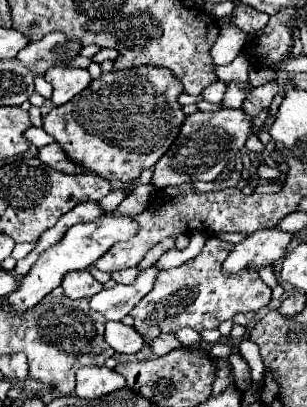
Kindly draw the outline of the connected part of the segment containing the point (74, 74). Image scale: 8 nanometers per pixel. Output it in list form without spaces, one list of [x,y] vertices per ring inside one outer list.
[[[52,65],[44,79],[54,87],[54,93],[50,97],[50,101],[54,105],[62,105],[68,103],[74,95],[78,95],[80,91],[84,91],[88,87],[88,83],[92,81],[86,69],[74,69],[74,67],[60,67],[60,65]]]

